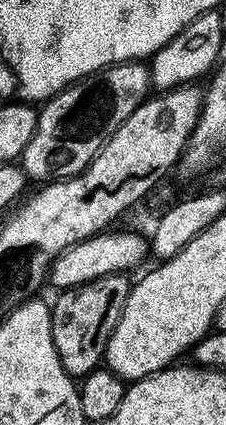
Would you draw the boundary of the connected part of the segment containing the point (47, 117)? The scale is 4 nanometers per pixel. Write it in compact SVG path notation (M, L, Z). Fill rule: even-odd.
M142 62L112 64L99 72L93 72L91 76L85 76L82 80L75 80L41 105L36 130L20 157L22 171L31 181L38 180L37 182L53 182L65 180L68 176L77 176L94 161L94 155L103 148L106 139L126 121L132 110L142 105L142 101L147 99L151 92L150 70Z

